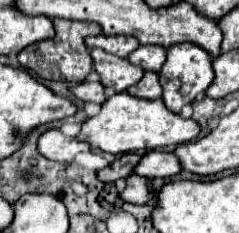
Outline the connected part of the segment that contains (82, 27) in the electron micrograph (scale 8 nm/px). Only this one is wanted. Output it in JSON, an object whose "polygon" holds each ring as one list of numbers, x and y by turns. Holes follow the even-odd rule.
{"polygon":[[55,18,53,22,55,22,55,38,27,46,25,50,19,52,17,58,23,68,35,72,45,80,57,80,57,82,69,82,69,84,83,82,87,74,93,70,93,60,91,60,89,48,85,46,85,38,99,36,101,28,95,22,73,22,73,20,61,20,61,18],[35,52,41,54,39,62,35,62]]}

